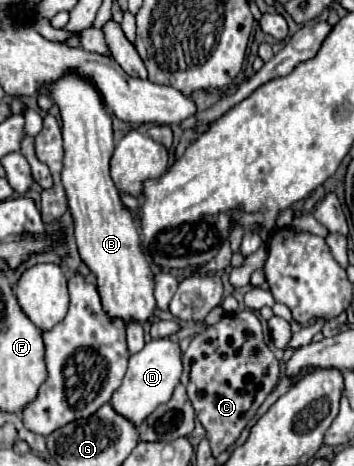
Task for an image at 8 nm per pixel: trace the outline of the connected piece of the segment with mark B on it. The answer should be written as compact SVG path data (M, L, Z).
M68 73L54 83L46 83L44 89L58 105L62 117L62 183L74 219L74 235L80 257L98 277L96 285L102 295L104 311L110 317L120 317L124 323L130 319L144 323L156 309L154 273L142 253L134 215L124 207L120 191L110 177L110 157L114 151L112 117L102 101L102 95L88 77Z

